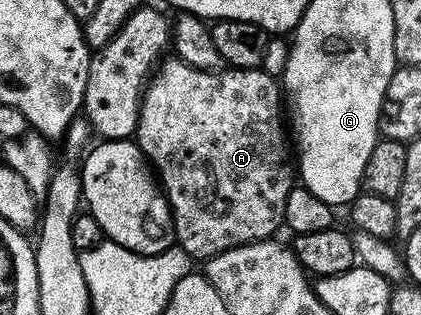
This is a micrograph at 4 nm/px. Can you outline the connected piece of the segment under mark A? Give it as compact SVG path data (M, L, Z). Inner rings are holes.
M176 57L164 58L154 68L153 74L148 78L139 100L139 120L135 125L134 142L139 144L148 164L153 168L158 182L161 184L161 191L167 194L167 203L171 206L171 215L175 218L175 235L179 238L178 246L184 252L204 251L204 256L210 257L225 247L250 243L274 236L275 219L277 223L277 212L282 208L287 194L290 193L293 180L293 159L289 154L289 139L285 134L285 119L279 116L281 111L281 87L276 76L270 75L258 67L241 68L231 67L220 71L202 71L191 64Z

